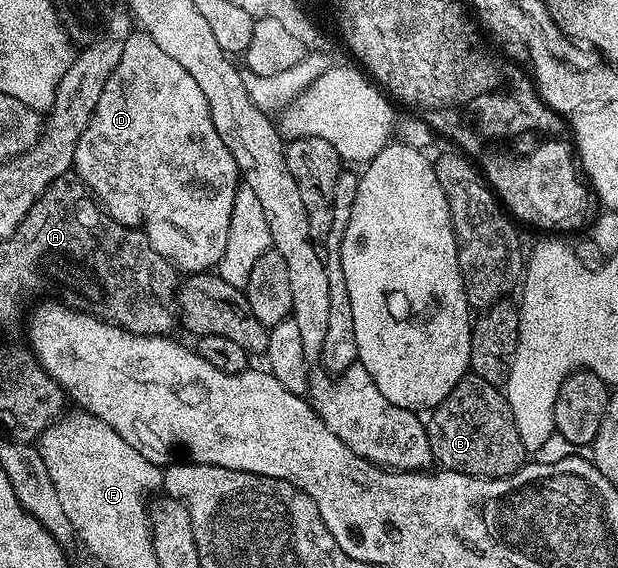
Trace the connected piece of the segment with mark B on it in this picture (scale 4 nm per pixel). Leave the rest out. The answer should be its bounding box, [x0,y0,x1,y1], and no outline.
[425,371,528,477]

